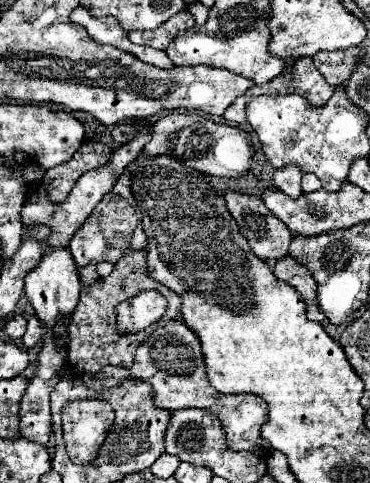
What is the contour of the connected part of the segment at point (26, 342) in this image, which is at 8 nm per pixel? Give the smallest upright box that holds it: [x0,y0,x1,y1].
[21,316,43,348]

